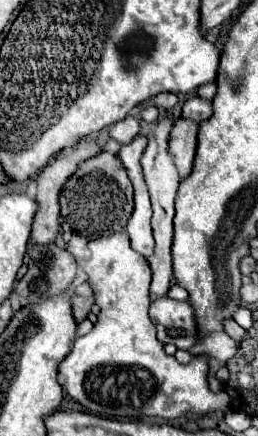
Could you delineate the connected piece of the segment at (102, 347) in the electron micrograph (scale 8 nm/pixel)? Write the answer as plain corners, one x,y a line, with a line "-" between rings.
126,231
94,239
88,243
88,249
90,257
76,259
76,263
88,275
100,313
94,329
74,341
72,351
58,367
64,391
90,413
112,419
176,419
186,413
206,415
212,411
230,411
228,393
212,393
208,387
208,359
204,355
192,357
190,363
182,365
164,353
162,343
156,339
154,323
148,317
150,267
130,247

